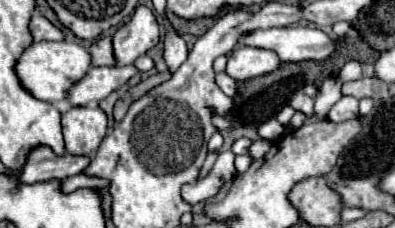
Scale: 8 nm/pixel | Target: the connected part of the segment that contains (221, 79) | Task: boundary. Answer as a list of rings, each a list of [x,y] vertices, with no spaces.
[[[219,72],[219,74],[215,76],[215,84],[217,84],[227,96],[231,96],[231,98],[235,98],[235,94],[239,94],[237,88],[235,88],[235,80],[229,78],[225,72]]]

